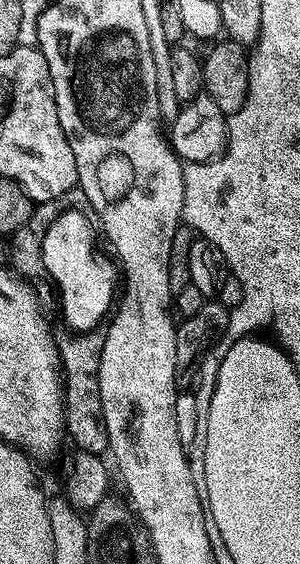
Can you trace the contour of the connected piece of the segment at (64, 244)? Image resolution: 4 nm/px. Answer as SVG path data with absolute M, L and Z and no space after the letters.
M81 211L63 213L44 233L41 244L42 267L59 286L63 314L77 332L91 329L106 311L106 314L110 311L117 288L116 265L111 260L109 262L105 255L95 252L97 232L94 223L88 219L90 217Z

